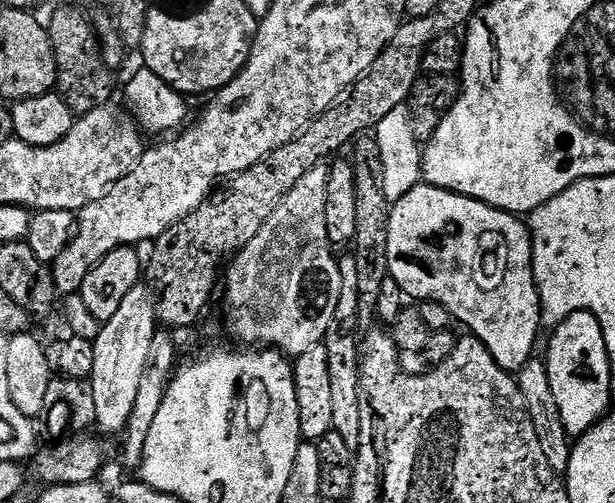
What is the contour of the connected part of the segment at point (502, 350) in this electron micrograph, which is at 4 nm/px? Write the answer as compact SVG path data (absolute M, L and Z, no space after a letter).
M419 183L416 188L396 201L390 210L389 217L389 272L392 281L396 281L399 287L410 297L418 299L417 302L436 302L443 307L453 317L469 329L478 341L483 342L489 353L496 359L499 367L507 371L519 371L524 368L533 358L534 347L538 339L542 320L542 297L539 295L538 284L535 281L534 273L534 244L530 234L529 226L513 213L504 212L502 209L492 208L480 200L471 197L460 196L458 193L449 192L447 189L436 188L434 185Z

